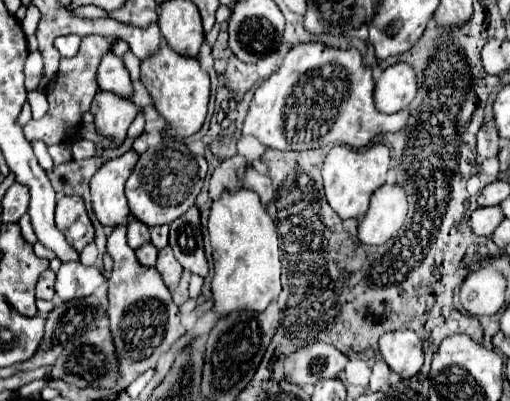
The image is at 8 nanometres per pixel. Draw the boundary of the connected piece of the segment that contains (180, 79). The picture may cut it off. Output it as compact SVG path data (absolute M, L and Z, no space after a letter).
M168 44L160 46L158 54L150 54L150 58L142 60L142 84L154 98L156 110L170 124L166 134L190 136L200 130L208 112L210 98L210 78L208 72L200 66L198 58L186 58L174 52Z

